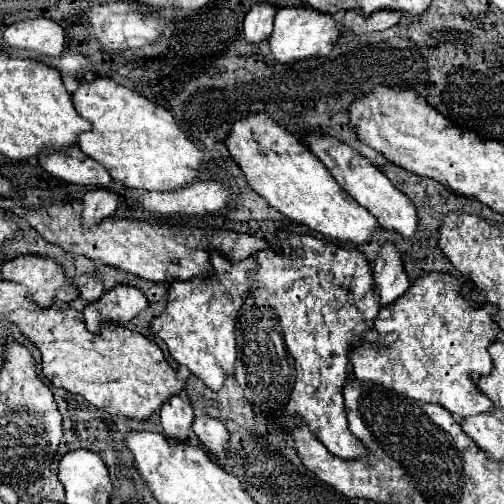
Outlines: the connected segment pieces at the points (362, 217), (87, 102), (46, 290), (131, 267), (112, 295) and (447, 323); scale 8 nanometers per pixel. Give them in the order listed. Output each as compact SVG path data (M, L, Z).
M267 115L237 121L227 137L227 149L245 173L253 191L257 191L287 219L307 225L337 243L349 241L353 245L361 245L379 231L375 217L371 217L371 213L367 213L361 205L355 205L355 199L339 187L325 165Z
M101 77L79 85L73 95L73 105L77 113L93 125L89 133L79 135L79 149L105 165L115 181L143 191L175 191L197 179L203 155L177 127L175 117L161 105Z
M27 255L7 261L1 269L1 275L5 281L25 285L29 291L27 297L43 309L51 307L53 299L69 303L79 297L79 291L73 283L65 285L65 273L61 271L61 267L39 255Z
M47 201L37 211L27 211L25 219L35 231L39 231L39 235L45 241L55 243L69 253L89 257L95 263L111 265L111 267L117 267L121 271L133 273L137 277L143 277L155 283L187 281L193 277L199 277L199 279L211 277L213 267L209 263L209 249L217 251L223 257L229 257L233 263L235 261L239 263L267 247L277 249L277 245L271 245L265 239L251 237L247 233L235 233L235 231L223 231L223 229L199 229L199 227L151 225L151 223L117 219L117 217L109 217L107 221L91 229L83 229L81 215L75 213L69 201L59 201L59 203Z
M117 285L115 289L105 293L99 301L87 303L87 307L83 309L85 325L91 333L99 333L103 323L127 325L147 307L149 303L139 289Z
M447 273L419 277L399 301L379 311L375 329L395 331L399 339L389 347L361 343L351 351L353 375L359 381L371 381L423 403L437 403L453 413L457 421L493 411L493 403L475 387L471 375L491 373L493 361L487 349L503 339L503 331L495 321L495 309L473 305L461 293L457 277Z

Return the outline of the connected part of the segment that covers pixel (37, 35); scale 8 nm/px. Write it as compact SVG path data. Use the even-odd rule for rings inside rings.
M46 17L25 19L9 25L3 33L3 39L11 49L63 57L65 33L61 25Z

